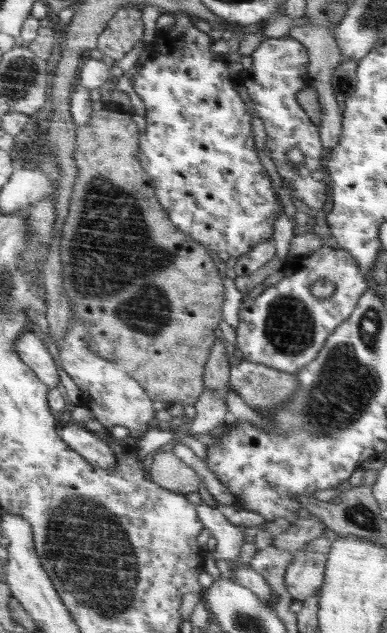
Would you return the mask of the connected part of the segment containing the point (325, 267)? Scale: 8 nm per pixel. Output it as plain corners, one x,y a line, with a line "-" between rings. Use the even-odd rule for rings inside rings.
323,245
316,252
302,256
294,274
285,275
254,299
244,297
239,307
240,323
236,327
236,347
244,354
242,360
295,374
316,359
330,334
350,317
367,286
358,263
346,249
-
318,280
334,282
332,296
322,298
310,293
312,284

